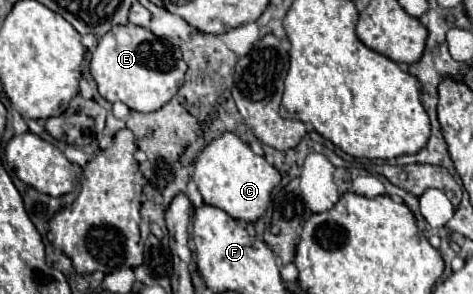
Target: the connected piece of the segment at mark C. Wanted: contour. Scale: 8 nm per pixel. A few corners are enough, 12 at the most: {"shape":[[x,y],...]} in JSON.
{"shape":[[232,132],[196,158],[204,204],[264,216],[280,172]]}

